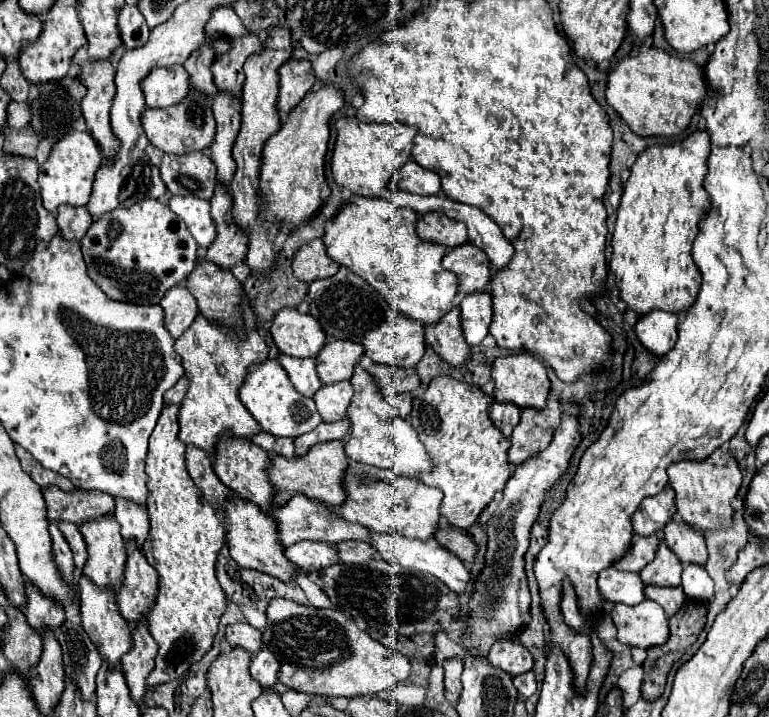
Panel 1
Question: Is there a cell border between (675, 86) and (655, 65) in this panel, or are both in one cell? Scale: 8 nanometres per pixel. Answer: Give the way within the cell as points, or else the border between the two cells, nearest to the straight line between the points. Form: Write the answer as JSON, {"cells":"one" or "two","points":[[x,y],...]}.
{"cells":"one","points":[[671,87]]}

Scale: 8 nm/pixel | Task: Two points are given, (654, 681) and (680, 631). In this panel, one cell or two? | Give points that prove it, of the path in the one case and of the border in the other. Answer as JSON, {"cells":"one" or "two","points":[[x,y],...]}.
{"cells":"one","points":[[682,644]]}

